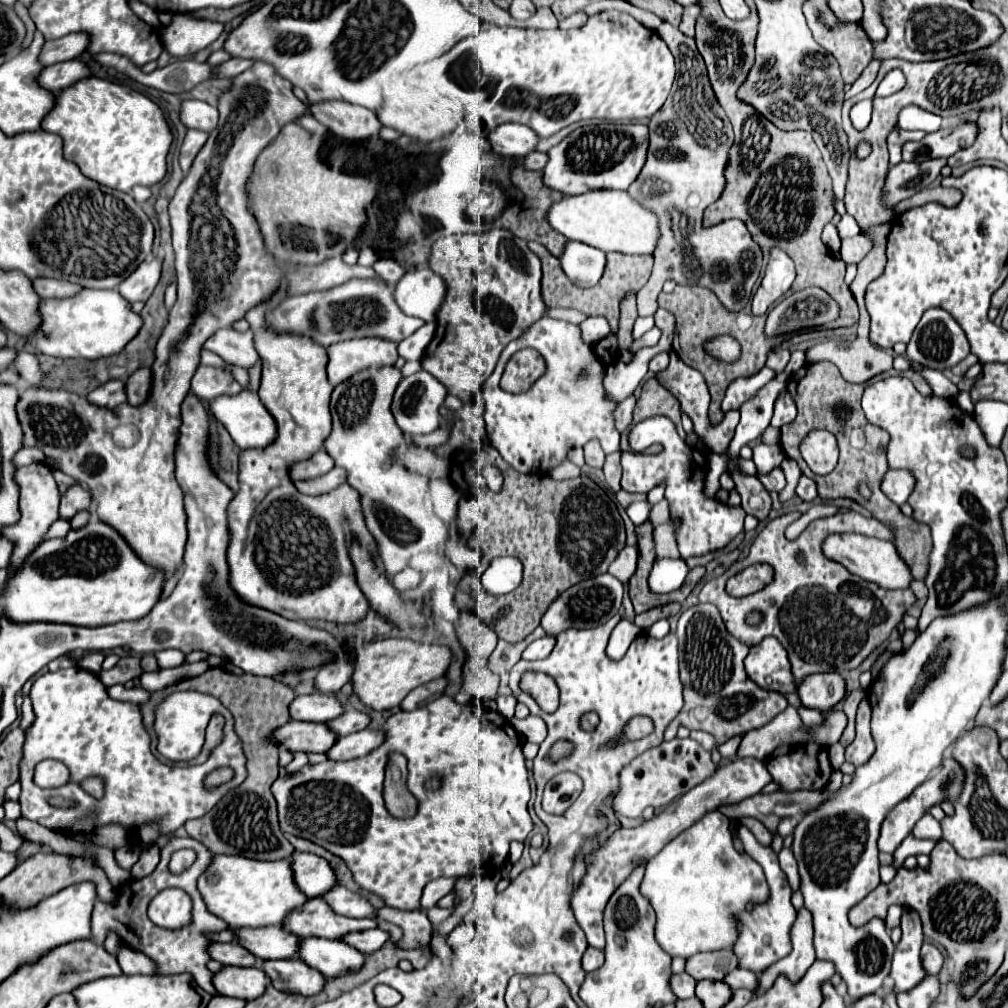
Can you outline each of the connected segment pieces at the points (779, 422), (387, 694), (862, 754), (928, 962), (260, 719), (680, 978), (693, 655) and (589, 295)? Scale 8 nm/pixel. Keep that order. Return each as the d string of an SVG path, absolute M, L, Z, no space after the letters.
M784 390L784 392L778 396L776 404L774 404L774 416L772 416L772 424L770 424L770 426L774 426L774 428L782 428L784 424L792 422L794 418L796 418L796 406L794 406L794 400L792 400L790 392Z
M386 638L378 642L368 642L362 644L356 652L358 664L356 672L352 674L354 692L364 704L374 710L398 708L406 694L410 694L410 690L444 676L450 662L454 660L454 654L448 646L428 646L406 638Z
M856 722L856 740L845 749L845 759L854 766L864 764L874 754L874 738L870 722Z
M924 942L924 946L922 946L922 962L924 962L924 968L926 968L928 974L938 976L940 968L944 964L944 956L942 956L942 952L934 944Z
M210 668L196 678L182 680L172 688L168 686L164 692L166 696L170 696L172 692L182 692L184 688L210 694L218 698L232 712L236 722L234 730L240 736L244 744L244 754L248 758L248 778L238 788L228 792L206 816L186 822L184 828L188 836L204 842L214 854L236 854L252 860L290 858L294 854L294 846L290 846L286 834L282 834L278 822L278 808L270 792L270 786L278 778L278 750L280 750L280 746L272 742L272 734L278 726L284 726L286 722L292 720L288 706L296 694L288 686L272 678L258 678L254 674L234 676L224 668Z
M674 974L672 976L672 988L674 988L674 994L682 1000L682 998L690 998L694 996L694 986L696 986L696 980L690 976L690 974Z
M698 604L680 614L678 626L676 626L676 636L680 642L680 680L684 684L684 708L680 714L670 722L670 726L664 732L664 740L676 738L676 730L680 726L686 726L688 730L704 730L710 732L718 744L726 742L732 736L742 736L744 732L752 728L760 728L766 722L770 722L778 712L782 712L788 706L788 700L780 692L768 692L756 686L756 682L750 682L746 678L744 670L744 656L748 646L738 642L730 632L726 630L718 610L712 604Z
M528 242L528 246L538 254L538 258L542 260L542 296L548 308L576 308L588 316L610 316L610 326L612 326L612 334L608 338L604 338L600 344L594 346L594 352L598 352L600 360L604 362L614 362L618 358L618 344L616 344L616 330L618 330L618 306L620 306L620 298L634 290L638 292L650 278L652 274L652 264L654 260L650 256L632 256L610 252L608 254L608 268L604 272L604 278L594 286L594 288L580 288L574 286L566 274L562 274L560 262L556 256L552 256L542 244L538 242Z

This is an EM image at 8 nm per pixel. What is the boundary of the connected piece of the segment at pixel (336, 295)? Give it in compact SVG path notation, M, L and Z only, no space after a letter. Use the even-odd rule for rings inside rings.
M352 278L350 282L324 290L286 298L268 314L268 322L278 332L296 332L314 338L322 346L344 342L348 338L386 338L400 344L424 326L422 320L402 314L394 302L394 286L376 278Z

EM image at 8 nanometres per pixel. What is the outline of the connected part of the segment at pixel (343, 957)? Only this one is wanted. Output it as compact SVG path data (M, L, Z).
M304 938L298 956L328 978L338 978L338 974L354 974L354 970L362 970L362 962L366 960L366 954L354 946L342 940L330 942L326 938Z

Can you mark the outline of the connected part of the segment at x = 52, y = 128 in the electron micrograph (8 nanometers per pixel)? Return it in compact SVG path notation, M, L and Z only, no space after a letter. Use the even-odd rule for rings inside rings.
M96 76L86 78L58 94L56 106L44 118L42 128L64 138L64 156L68 160L76 162L84 176L96 180L98 184L110 186L114 190L130 192L134 186L150 188L150 186L162 182L168 172L166 158L168 158L170 146L174 142L172 130L164 118L162 108L154 100L150 100L146 94L142 94L130 86L102 80Z

